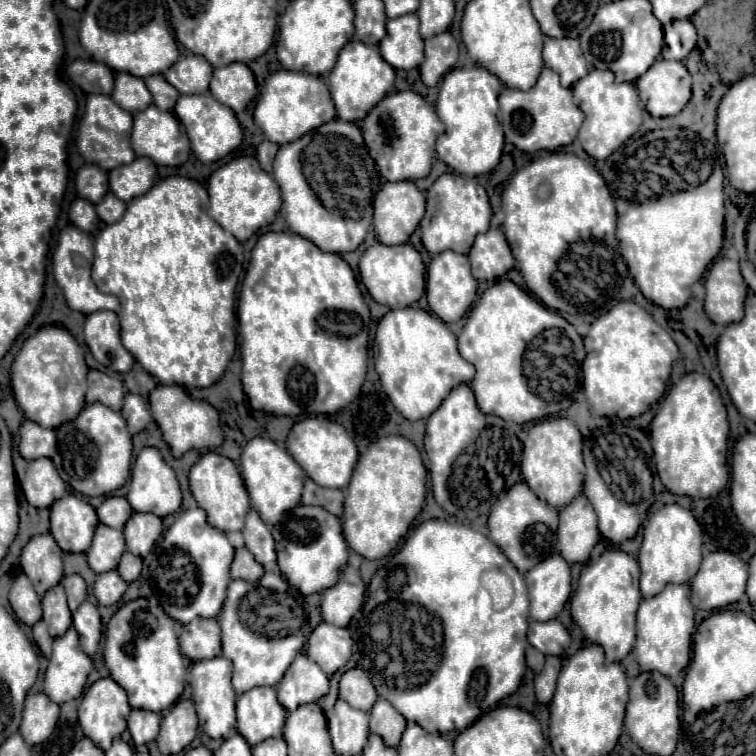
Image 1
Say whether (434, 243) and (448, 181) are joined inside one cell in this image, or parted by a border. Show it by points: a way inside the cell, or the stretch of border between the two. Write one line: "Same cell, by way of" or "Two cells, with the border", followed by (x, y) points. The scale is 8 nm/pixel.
Same cell, by way of (432, 240)

